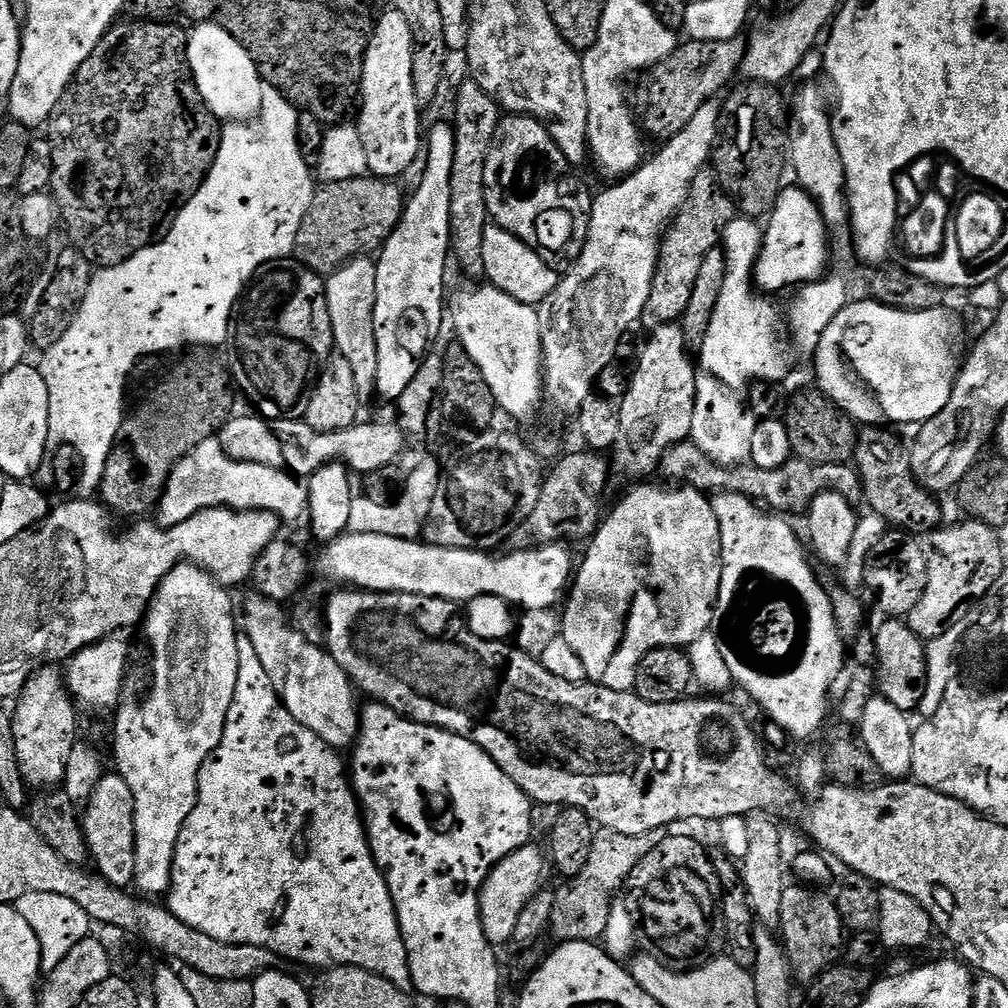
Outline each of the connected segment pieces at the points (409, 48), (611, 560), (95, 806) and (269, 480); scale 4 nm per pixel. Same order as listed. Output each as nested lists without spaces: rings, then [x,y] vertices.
[[[396,9],[385,10],[377,17],[364,55],[368,60],[364,81],[367,104],[363,124],[354,127],[360,132],[363,149],[366,150],[368,172],[373,176],[400,178],[422,156],[422,105],[414,94],[414,46],[409,23]]]
[[[644,484],[633,492],[628,492],[620,500],[620,505],[612,513],[603,517],[602,523],[587,541],[588,553],[584,561],[579,561],[574,572],[574,579],[566,592],[566,603],[562,608],[562,635],[568,641],[574,653],[582,660],[587,679],[593,684],[603,684],[615,692],[631,692],[636,687],[636,672],[640,663],[651,651],[657,648],[687,649],[696,639],[701,638],[712,627],[712,615],[718,602],[720,583],[722,582],[722,534],[718,526],[718,518],[712,509],[711,499],[697,488],[687,486],[668,486],[672,488],[655,488],[652,484]]]
[[[104,774],[93,790],[92,797],[86,803],[82,812],[84,837],[88,843],[88,854],[91,863],[96,863],[95,871],[106,882],[115,888],[127,889],[136,879],[134,874],[134,854],[136,853],[136,839],[134,838],[134,796],[130,794],[130,786],[119,774]]]
[[[217,437],[204,440],[176,464],[158,505],[157,523],[173,528],[203,509],[228,507],[237,511],[273,512],[285,523],[302,520],[308,507],[308,487],[291,473],[262,463],[232,459]]]

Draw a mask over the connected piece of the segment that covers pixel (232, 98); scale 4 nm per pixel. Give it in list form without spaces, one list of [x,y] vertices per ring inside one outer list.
[[[198,24],[188,37],[188,65],[206,106],[220,122],[252,122],[266,104],[266,85],[250,54],[222,26]]]

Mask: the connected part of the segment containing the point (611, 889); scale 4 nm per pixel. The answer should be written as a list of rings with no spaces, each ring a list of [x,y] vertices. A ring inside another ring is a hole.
[[[599,827],[594,842],[591,843],[590,857],[580,874],[569,877],[555,889],[553,910],[549,922],[550,934],[559,943],[570,941],[586,941],[593,943],[601,939],[609,925],[612,901],[620,890],[627,885],[638,862],[646,858],[653,850],[654,838],[651,833],[646,835],[619,834],[609,828]]]

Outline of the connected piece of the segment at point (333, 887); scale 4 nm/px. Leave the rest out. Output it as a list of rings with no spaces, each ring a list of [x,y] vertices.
[[[243,634],[238,635],[238,686],[234,686],[234,702],[230,702],[230,714],[226,714],[222,742],[214,750],[214,754],[210,754],[200,771],[194,810],[190,810],[190,818],[186,818],[182,834],[178,834],[172,863],[172,885],[166,893],[166,907],[182,922],[186,922],[186,926],[194,926],[194,930],[202,930],[202,934],[210,934],[210,938],[218,938],[218,942],[262,946],[285,961],[313,964],[316,970],[327,970],[337,966],[361,968],[367,972],[376,972],[394,986],[408,990],[412,988],[412,979],[406,946],[402,942],[398,926],[396,907],[390,898],[388,884],[372,856],[372,848],[368,845],[362,809],[346,775],[345,761],[343,764],[336,756],[339,756],[337,749],[322,742],[318,734],[306,730],[306,726],[302,726],[302,722],[298,722],[294,714],[286,710],[270,682],[270,674],[266,674],[266,669],[258,659],[250,638]]]

